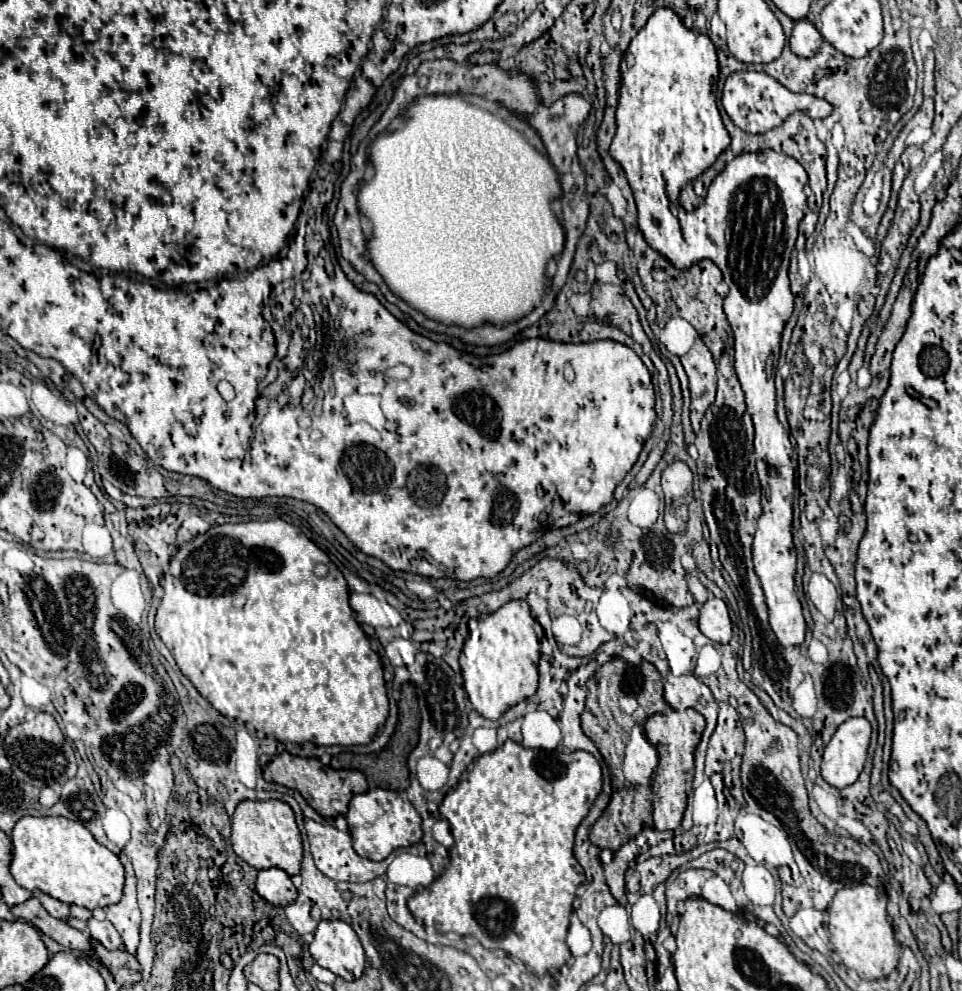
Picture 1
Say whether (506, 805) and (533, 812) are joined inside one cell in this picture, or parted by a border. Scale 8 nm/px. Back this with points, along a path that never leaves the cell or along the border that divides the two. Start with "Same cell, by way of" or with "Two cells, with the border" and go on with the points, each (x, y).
Same cell, by way of (520, 806)

